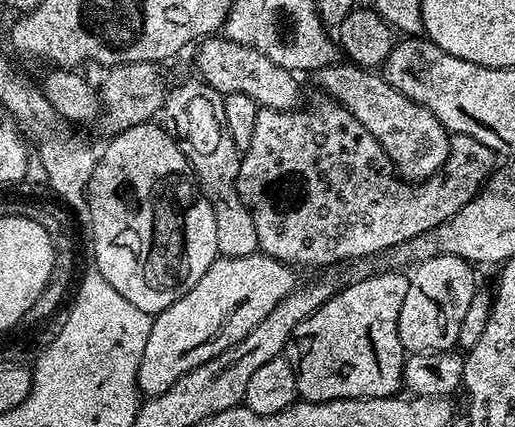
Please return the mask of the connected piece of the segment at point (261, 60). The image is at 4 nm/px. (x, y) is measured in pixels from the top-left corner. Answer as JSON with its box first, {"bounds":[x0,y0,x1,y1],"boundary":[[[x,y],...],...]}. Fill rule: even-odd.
{"bounds":[195,35,300,110],"boundary":[[[210,35],[196,49],[195,65],[200,72],[198,74],[218,93],[226,95],[241,92],[251,97],[258,106],[273,110],[289,110],[300,104],[294,72],[271,62],[267,55],[255,51],[255,47],[229,41],[224,35]]]}

